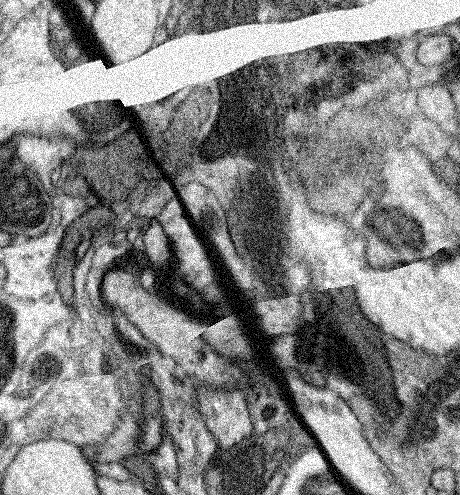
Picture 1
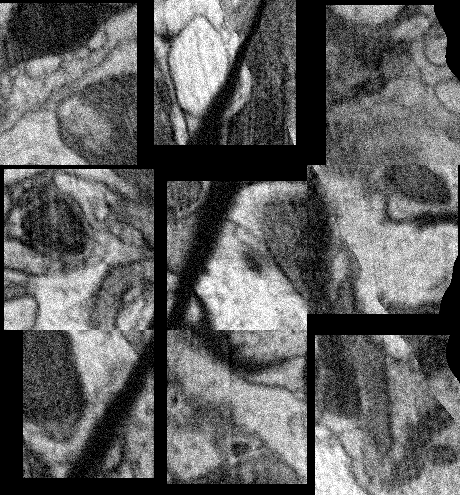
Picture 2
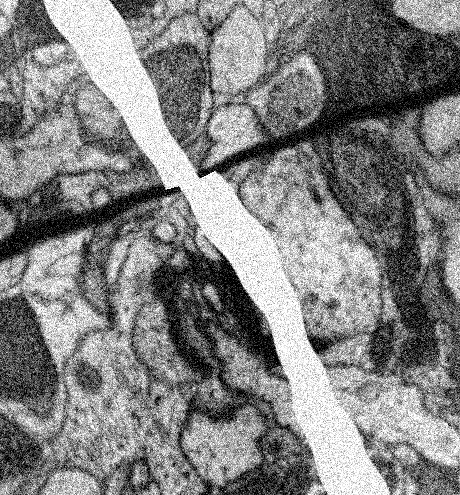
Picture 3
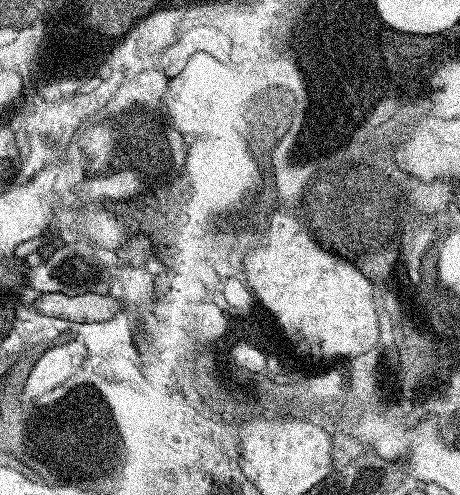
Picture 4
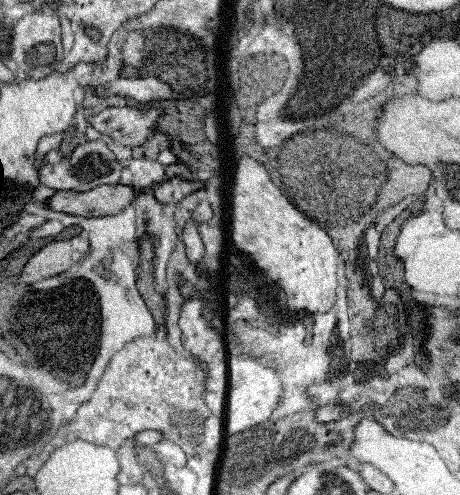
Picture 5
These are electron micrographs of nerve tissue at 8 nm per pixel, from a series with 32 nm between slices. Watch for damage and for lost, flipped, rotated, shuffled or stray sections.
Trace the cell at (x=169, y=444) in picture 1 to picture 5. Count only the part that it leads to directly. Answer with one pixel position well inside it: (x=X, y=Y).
(x=169, y=453)

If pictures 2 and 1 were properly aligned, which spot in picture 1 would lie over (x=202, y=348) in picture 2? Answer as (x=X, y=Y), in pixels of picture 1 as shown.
(x=170, y=308)

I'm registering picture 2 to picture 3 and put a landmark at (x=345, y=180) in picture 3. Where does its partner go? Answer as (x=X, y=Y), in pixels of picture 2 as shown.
(x=280, y=243)

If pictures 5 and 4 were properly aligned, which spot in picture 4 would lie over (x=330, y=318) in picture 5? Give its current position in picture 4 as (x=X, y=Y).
(x=372, y=355)

